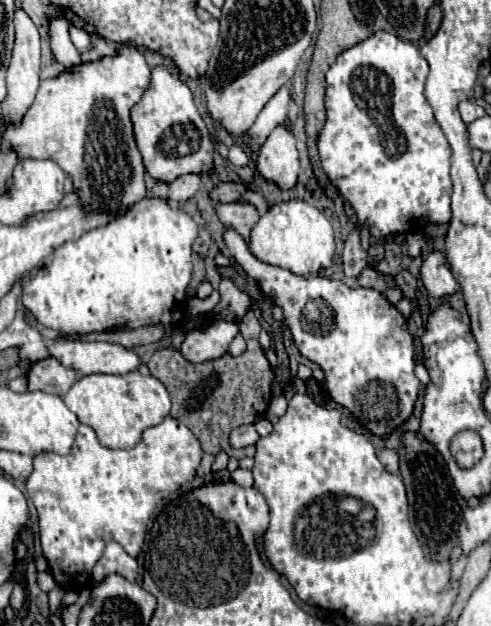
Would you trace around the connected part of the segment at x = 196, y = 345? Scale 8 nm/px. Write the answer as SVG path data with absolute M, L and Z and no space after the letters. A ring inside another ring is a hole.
M214 321L206 329L194 329L180 345L182 355L192 363L202 363L228 353L230 341L240 333L238 323Z

